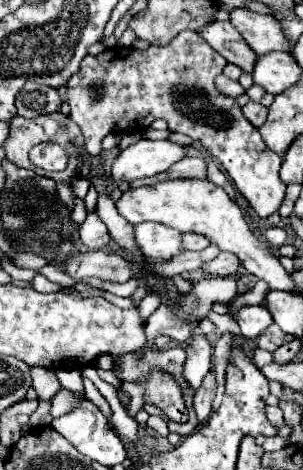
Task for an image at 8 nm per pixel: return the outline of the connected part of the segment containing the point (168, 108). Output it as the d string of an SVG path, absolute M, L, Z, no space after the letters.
M182 31L168 45L150 45L144 51L114 47L100 55L86 55L80 71L66 83L70 119L78 123L90 155L100 153L100 143L114 131L142 131L152 119L166 119L172 131L184 133L204 145L206 151L228 171L236 189L262 217L280 211L286 185L280 179L282 157L266 147L258 129L248 123L232 97L216 91L214 77L222 73L226 59L220 57L200 33Z

